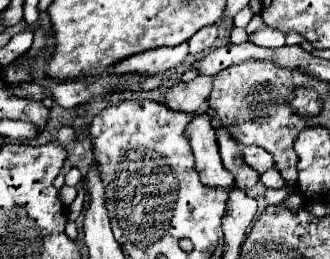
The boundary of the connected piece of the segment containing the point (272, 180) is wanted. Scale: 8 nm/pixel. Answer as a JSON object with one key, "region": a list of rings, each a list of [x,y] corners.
{"region":[[[271,168],[269,172],[263,172],[263,174],[261,174],[261,182],[263,182],[265,186],[283,186],[283,184],[287,184],[289,190],[293,190],[293,184],[285,182],[285,180],[281,178],[281,174],[279,174],[275,168]]]}

